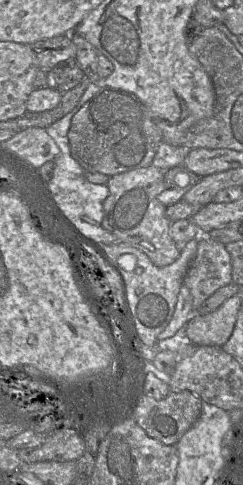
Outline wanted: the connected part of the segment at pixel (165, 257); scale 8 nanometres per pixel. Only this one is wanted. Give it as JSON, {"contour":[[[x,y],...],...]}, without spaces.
{"contour":[[[153,165],[144,168],[133,169],[109,178],[107,186],[109,195],[103,202],[102,227],[110,232],[115,242],[113,244],[129,244],[145,253],[151,262],[157,267],[172,264],[180,255],[177,244],[169,234],[170,220],[166,217],[166,208],[159,200],[158,195],[164,190],[165,171]]]}

